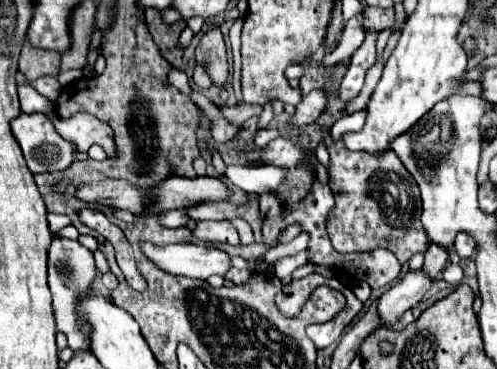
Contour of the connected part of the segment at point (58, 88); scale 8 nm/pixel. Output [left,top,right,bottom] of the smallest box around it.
[31,76,63,103]

